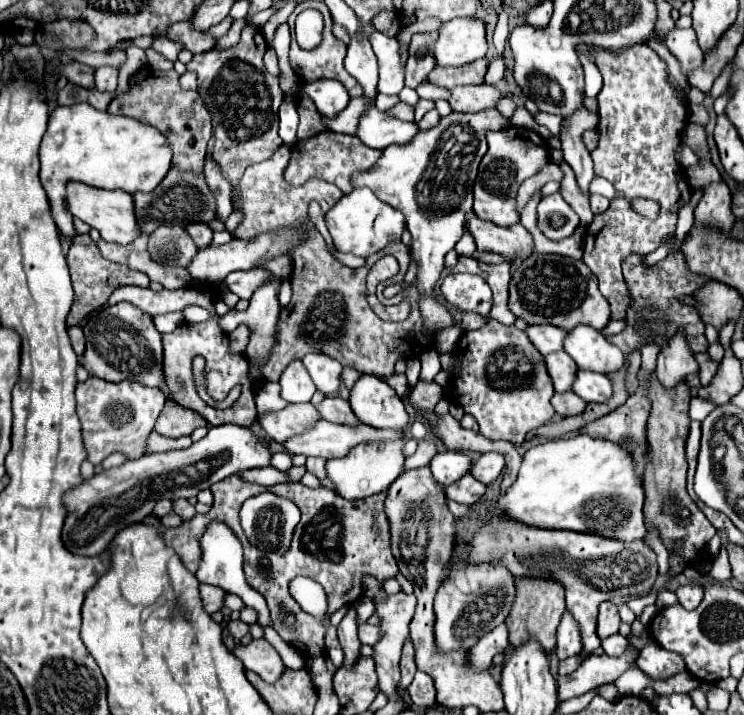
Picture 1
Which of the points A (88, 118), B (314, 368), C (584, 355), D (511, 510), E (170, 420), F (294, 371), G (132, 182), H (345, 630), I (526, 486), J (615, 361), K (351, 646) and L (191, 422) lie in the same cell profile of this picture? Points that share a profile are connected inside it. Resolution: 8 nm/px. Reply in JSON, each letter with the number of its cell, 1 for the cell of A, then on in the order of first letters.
{"A":1,"B":2,"C":3,"D":4,"E":5,"F":6,"G":1,"H":7,"I":4,"J":3,"K":7,"L":5}

